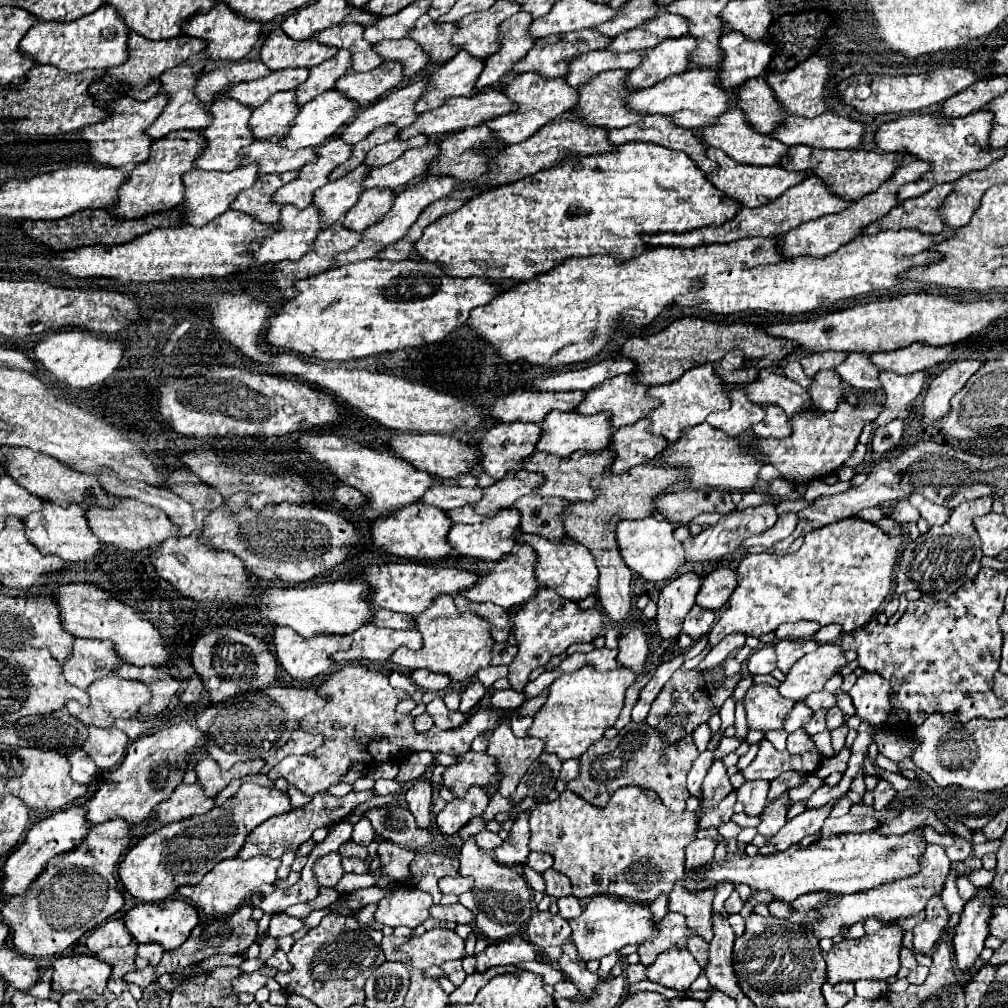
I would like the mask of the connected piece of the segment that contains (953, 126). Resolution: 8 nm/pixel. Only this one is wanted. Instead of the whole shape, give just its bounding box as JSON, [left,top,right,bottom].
[875,109,1007,199]

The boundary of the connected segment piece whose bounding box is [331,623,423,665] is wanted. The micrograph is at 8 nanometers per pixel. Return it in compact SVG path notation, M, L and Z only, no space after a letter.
M369 623L353 631L351 639L353 643L349 649L331 655L335 663L341 665L351 661L385 661L401 645L411 649L419 649L423 645L423 639L415 629L395 631L395 629L381 629Z

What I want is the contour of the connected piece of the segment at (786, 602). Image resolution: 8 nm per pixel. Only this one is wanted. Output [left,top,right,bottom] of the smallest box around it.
[709,517,901,647]

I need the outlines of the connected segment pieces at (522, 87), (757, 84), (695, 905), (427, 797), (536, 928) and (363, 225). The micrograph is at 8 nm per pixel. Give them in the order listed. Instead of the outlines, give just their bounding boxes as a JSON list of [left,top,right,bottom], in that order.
[[485,71,579,145],[735,77,785,133],[669,883,715,941],[405,777,433,829],[527,911,571,949],[343,189,395,231]]

